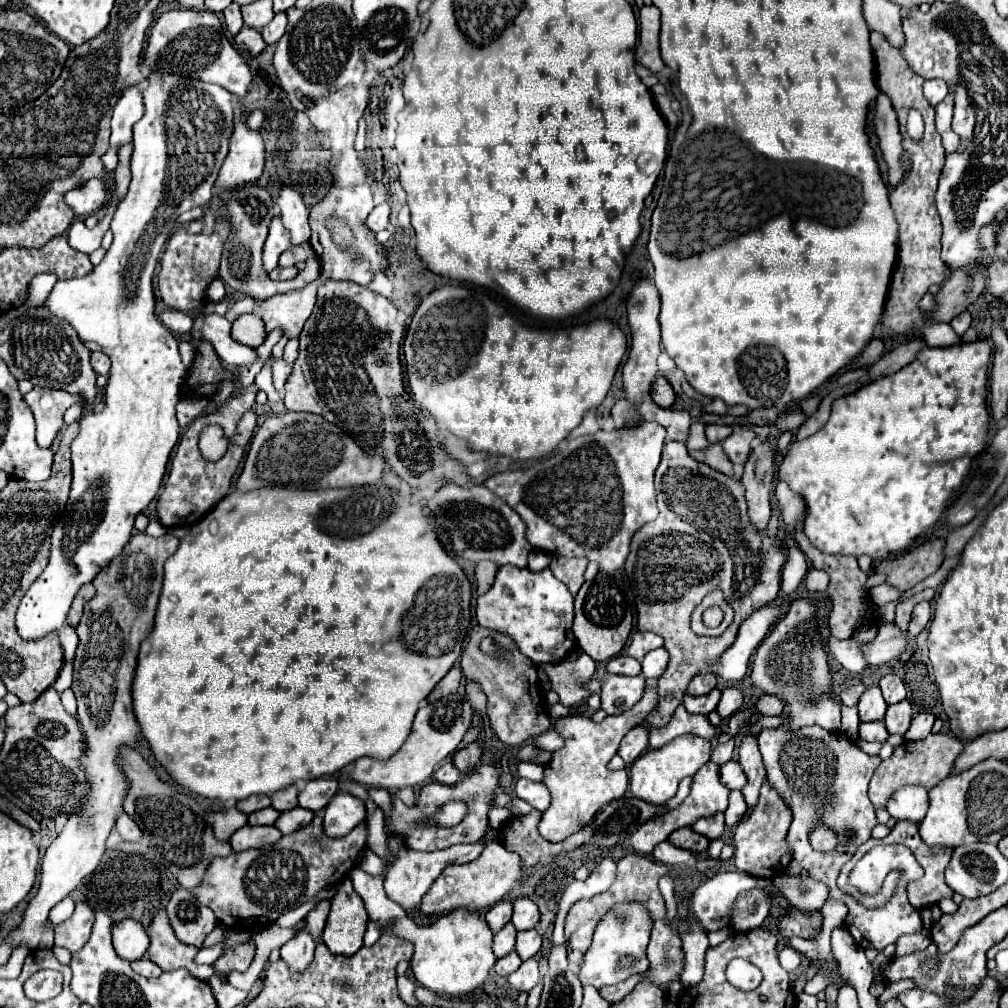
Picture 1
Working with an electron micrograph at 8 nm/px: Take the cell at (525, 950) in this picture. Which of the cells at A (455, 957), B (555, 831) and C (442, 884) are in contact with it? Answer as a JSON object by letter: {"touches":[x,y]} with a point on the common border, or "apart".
{"A":"apart","B":"apart","C":"apart"}

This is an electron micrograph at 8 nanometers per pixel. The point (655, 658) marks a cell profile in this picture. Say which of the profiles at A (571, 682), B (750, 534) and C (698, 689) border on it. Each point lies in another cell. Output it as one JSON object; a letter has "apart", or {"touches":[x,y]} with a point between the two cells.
{"A":"apart","B":{"touches":[668,662]},"C":"apart"}

